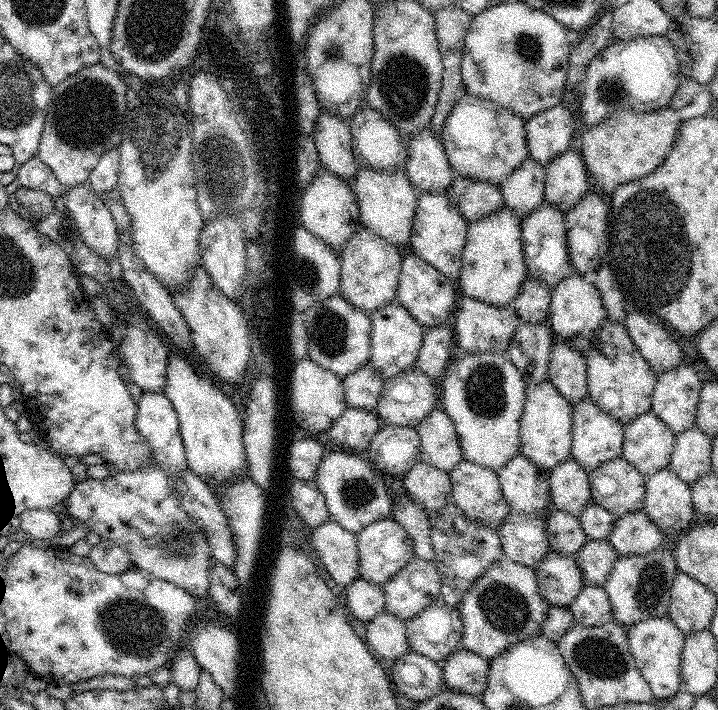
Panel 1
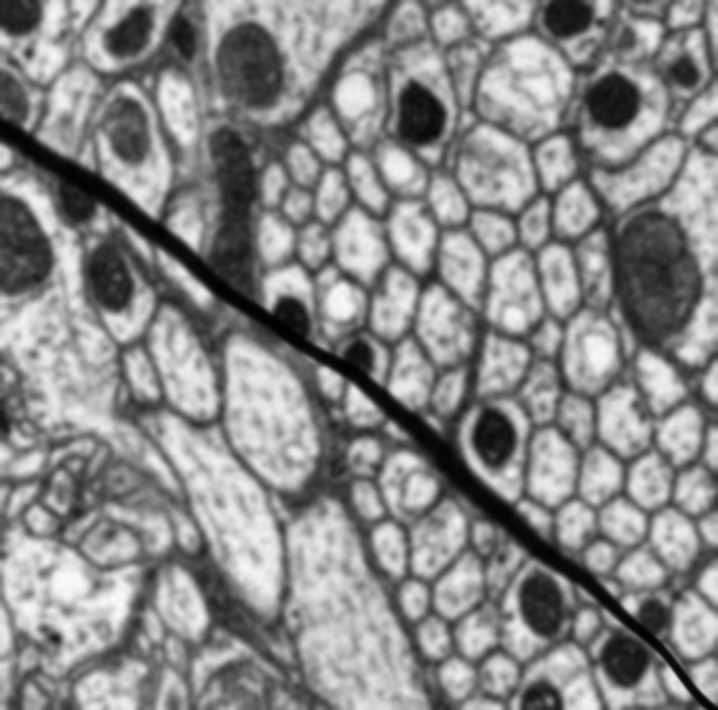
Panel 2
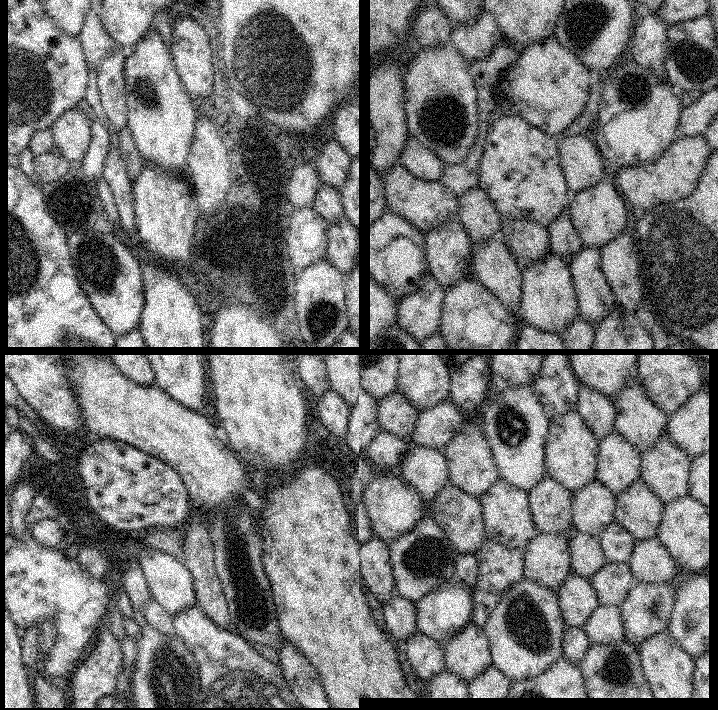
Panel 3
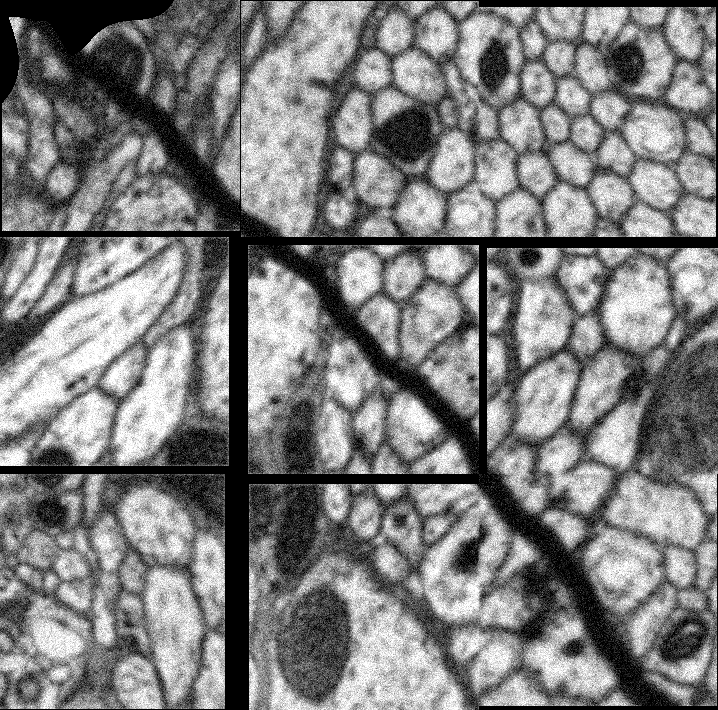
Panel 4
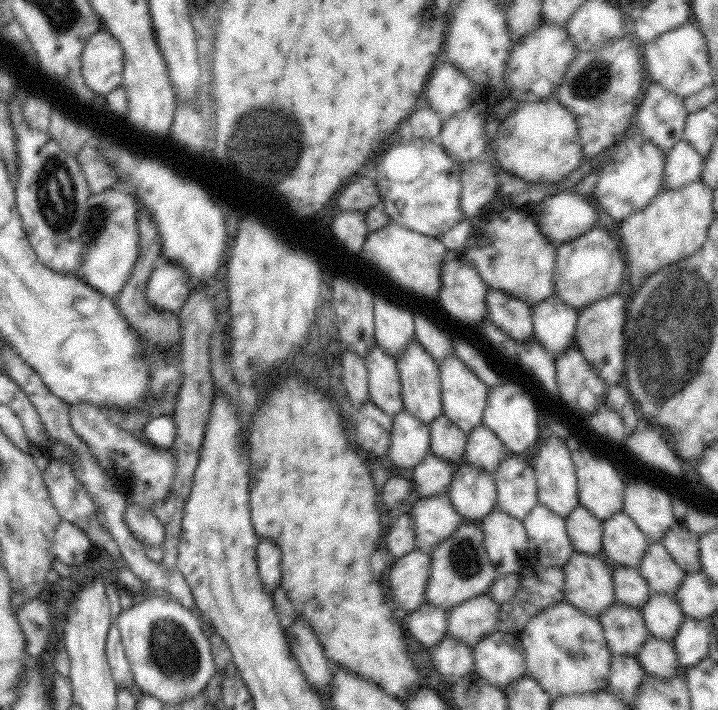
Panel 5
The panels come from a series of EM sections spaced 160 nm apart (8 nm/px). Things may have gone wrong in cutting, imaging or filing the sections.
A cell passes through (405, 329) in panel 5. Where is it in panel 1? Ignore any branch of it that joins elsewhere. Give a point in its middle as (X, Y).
(309, 269)

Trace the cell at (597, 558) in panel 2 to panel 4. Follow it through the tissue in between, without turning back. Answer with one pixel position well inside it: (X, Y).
(585, 133)

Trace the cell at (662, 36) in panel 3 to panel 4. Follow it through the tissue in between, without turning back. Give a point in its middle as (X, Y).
(651, 614)

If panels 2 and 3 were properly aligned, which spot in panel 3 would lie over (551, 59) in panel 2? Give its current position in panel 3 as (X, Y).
(569, 44)

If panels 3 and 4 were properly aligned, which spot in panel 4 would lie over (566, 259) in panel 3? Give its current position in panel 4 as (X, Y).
(542, 467)

